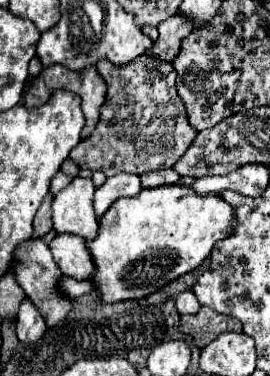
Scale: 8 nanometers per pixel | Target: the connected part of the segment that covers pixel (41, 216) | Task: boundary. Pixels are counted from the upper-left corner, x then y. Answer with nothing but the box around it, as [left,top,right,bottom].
[31,193,53,239]

